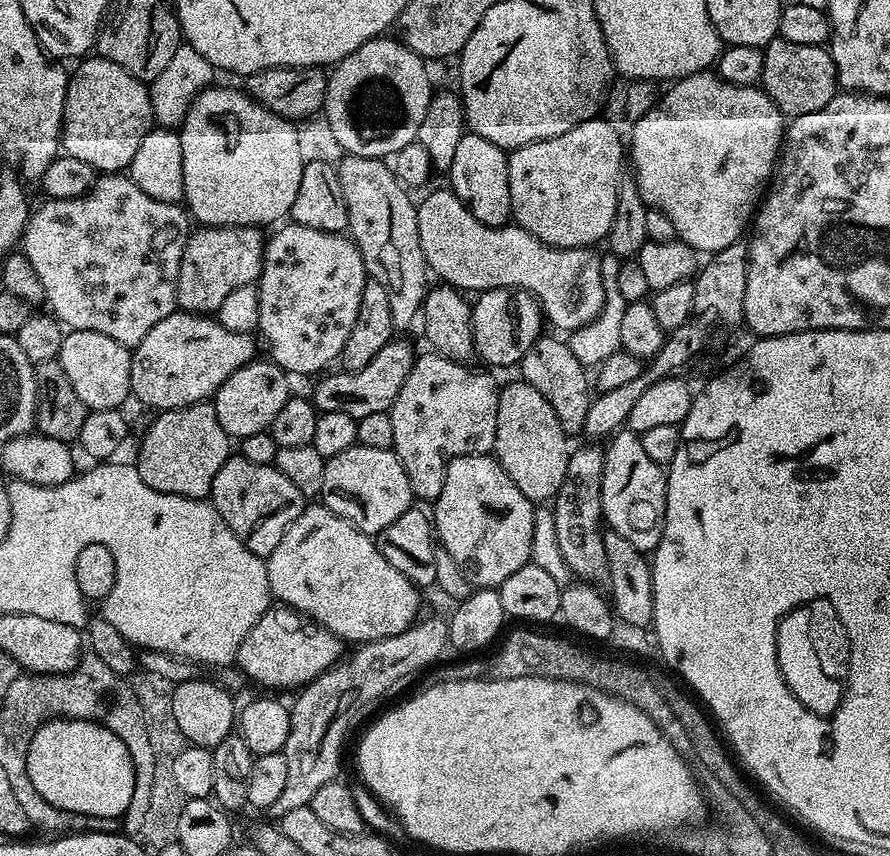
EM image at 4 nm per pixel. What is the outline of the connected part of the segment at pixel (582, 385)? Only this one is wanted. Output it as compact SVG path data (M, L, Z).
M549 334L541 335L539 340L534 342L534 346L530 346L530 350L526 350L526 354L518 365L519 379L525 380L530 386L534 386L534 390L538 390L538 394L542 394L542 398L546 398L546 402L550 402L550 406L554 406L554 414L558 414L558 422L562 426L562 430L566 434L583 433L584 423L586 422L586 410L590 410L594 399L593 393L588 393L588 384L590 388L590 376L586 373L585 365L578 362L578 358L574 358L571 347L567 343L564 344L560 340L555 340Z

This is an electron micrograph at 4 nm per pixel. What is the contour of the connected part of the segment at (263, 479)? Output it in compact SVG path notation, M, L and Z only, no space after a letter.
M239 454L229 455L228 461L214 474L214 486L210 502L222 514L226 526L255 556L266 558L282 542L282 534L302 514L306 498L298 486L292 485L278 469L270 464L246 462Z

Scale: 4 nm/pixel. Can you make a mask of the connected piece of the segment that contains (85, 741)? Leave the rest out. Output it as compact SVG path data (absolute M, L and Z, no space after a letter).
M53 718L34 734L26 770L34 790L54 806L103 820L123 817L135 790L135 770L126 742L91 718Z

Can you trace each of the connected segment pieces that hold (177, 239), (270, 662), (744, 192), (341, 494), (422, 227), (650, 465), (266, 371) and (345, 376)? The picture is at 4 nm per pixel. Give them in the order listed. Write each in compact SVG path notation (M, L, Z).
M100 174L95 177L92 187L78 197L62 198L61 200L45 199L45 204L31 213L28 225L24 231L22 251L26 258L30 258L30 266L38 274L42 282L44 300L49 304L51 315L60 322L65 329L77 332L78 330L94 330L98 334L106 334L106 338L114 338L122 346L134 349L140 345L142 338L162 322L172 312L177 311L176 283L178 282L178 270L182 266L182 250L186 250L186 242L190 235L190 216L180 204L170 202L158 202L158 198L150 198L150 194L138 190L134 186L131 176L127 174Z
M276 602L266 610L266 614L262 614L262 618L258 618L258 622L254 622L254 630L250 630L246 638L242 638L242 646L238 646L235 667L239 668L249 681L254 680L261 684L264 687L261 689L292 688L291 690L296 690L310 683L314 678L318 678L321 672L334 667L342 656L340 647L342 647L342 641L333 632L326 631L321 624L317 624L315 620L309 620L304 613L296 611L295 608Z
M705 70L695 72L692 76L684 76L681 80L675 81L668 93L661 95L657 99L656 105L642 118L638 118L631 125L632 127L632 144L630 140L630 168L636 178L636 188L640 192L640 197L649 209L666 214L670 222L674 222L674 230L677 237L686 241L691 248L696 249L700 254L711 254L721 252L726 246L737 243L740 236L745 235L758 205L765 195L766 185L773 175L774 169L778 164L780 149L784 143L784 133L786 131L786 117L780 110L780 105L776 104L768 97L759 87L738 86L725 80L721 80L715 71Z
M357 443L350 450L342 450L342 454L334 454L325 459L319 499L334 515L340 516L358 530L369 534L386 530L390 522L397 520L401 514L406 514L406 510L414 504L410 478L406 478L406 470L402 470L402 462L395 451L392 448L374 450L374 446L362 446Z
M447 187L432 192L424 201L419 201L416 217L418 218L418 238L422 246L425 265L443 283L463 290L468 294L489 292L491 288L521 288L540 303L540 311L549 325L561 328L565 334L571 334L589 324L602 310L604 301L604 282L606 273L600 269L600 260L591 247L552 248L543 244L534 234L509 222L503 228L486 226L470 214L470 210Z
M620 430L607 441L602 470L602 520L611 531L622 534L639 552L655 553L664 529L668 478L665 469L642 450L639 435Z
M257 358L251 364L234 370L234 374L226 378L226 382L214 397L218 422L222 422L222 430L226 430L232 438L243 438L250 434L269 431L278 410L282 410L282 406L286 406L288 401L290 395L288 380L289 373L268 358Z
M393 338L386 346L382 346L382 350L378 350L378 354L374 354L374 358L370 358L370 362L366 362L366 366L320 378L325 380L317 382L316 393L311 393L310 399L316 405L317 413L350 414L350 418L356 421L366 418L366 414L388 412L398 398L398 390L402 390L402 382L406 382L406 374L410 374L416 357L417 353L412 352L406 341Z

